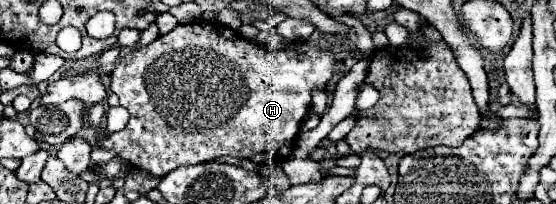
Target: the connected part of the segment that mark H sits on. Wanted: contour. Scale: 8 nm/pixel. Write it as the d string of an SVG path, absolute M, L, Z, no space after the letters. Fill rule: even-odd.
M198 21L198 23L186 23L186 25L178 25L176 29L172 29L166 35L160 35L156 41L152 41L150 45L130 51L122 57L122 61L116 65L116 69L110 73L110 89L120 97L120 105L126 107L130 111L130 121L126 123L126 127L118 133L110 133L104 135L104 141L100 141L102 147L106 149L114 149L116 155L120 155L122 159L130 161L134 167L144 169L156 177L164 177L166 173L170 173L176 167L182 165L196 165L196 163L206 163L212 161L214 157L220 155L230 155L230 157L240 157L240 159L250 159L254 163L264 163L264 153L280 153L280 157L288 157L294 145L294 137L300 131L300 121L302 117L308 113L308 103L310 103L310 95L314 89L326 89L328 81L334 75L334 63L336 57L332 51L324 51L316 45L312 45L310 41L304 43L288 43L282 51L266 51L264 47L240 37L236 31L212 23L212 21Z

